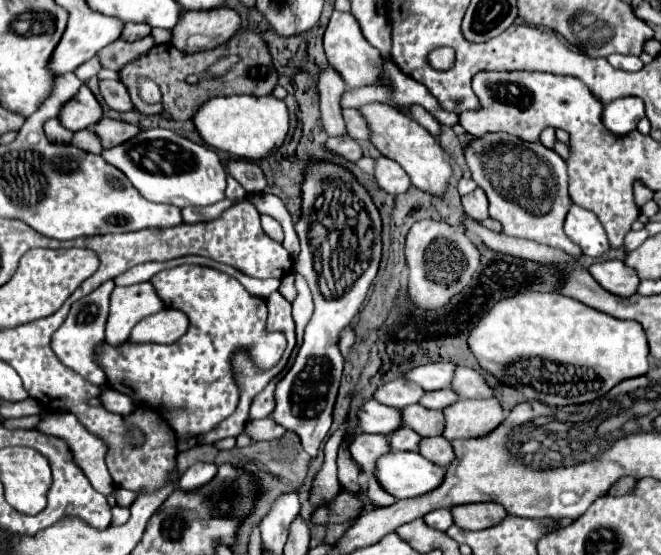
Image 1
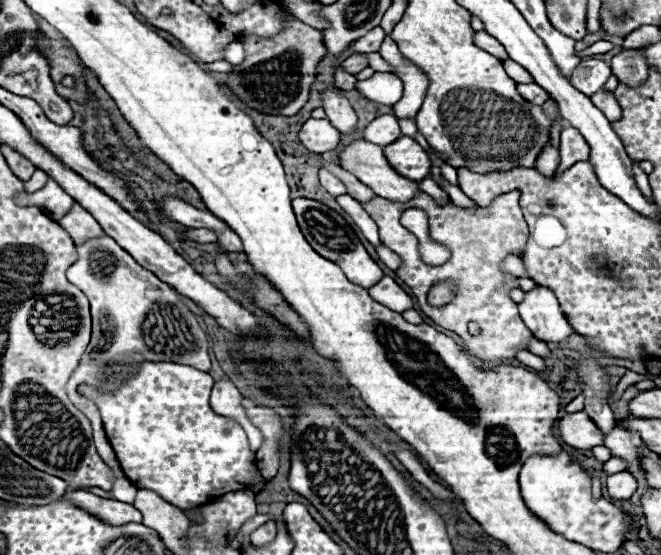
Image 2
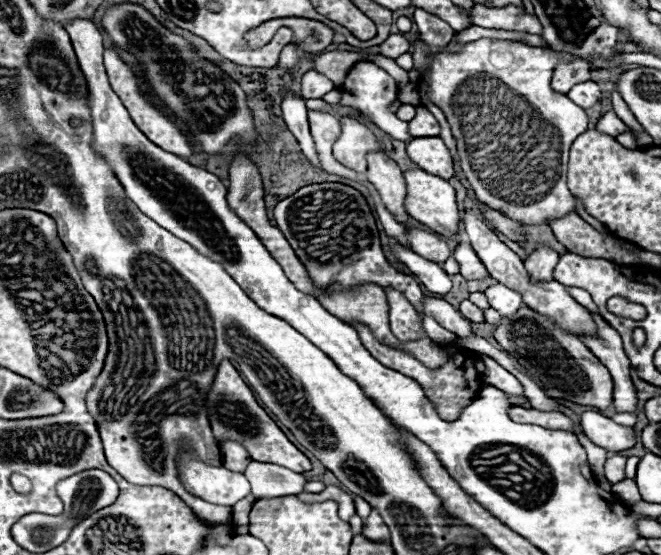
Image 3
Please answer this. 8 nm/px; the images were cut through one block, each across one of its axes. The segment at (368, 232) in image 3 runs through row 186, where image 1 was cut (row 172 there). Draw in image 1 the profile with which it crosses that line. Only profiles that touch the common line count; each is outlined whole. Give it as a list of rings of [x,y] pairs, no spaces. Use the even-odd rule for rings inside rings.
[[[312,160],[304,168],[300,220],[294,224],[294,230],[300,238],[300,248],[302,248],[302,252],[296,258],[296,270],[304,274],[304,278],[308,280],[308,286],[314,298],[314,314],[310,322],[306,324],[304,344],[300,346],[296,362],[276,386],[276,408],[272,412],[272,418],[278,424],[282,424],[286,430],[294,430],[300,436],[304,450],[312,458],[316,458],[318,448],[332,426],[332,410],[336,404],[340,378],[342,378],[344,360],[336,346],[338,336],[346,326],[352,324],[362,302],[366,300],[368,288],[372,286],[378,274],[378,266],[382,260],[382,218],[368,190],[354,178],[354,174],[348,168],[332,164],[332,162]]]

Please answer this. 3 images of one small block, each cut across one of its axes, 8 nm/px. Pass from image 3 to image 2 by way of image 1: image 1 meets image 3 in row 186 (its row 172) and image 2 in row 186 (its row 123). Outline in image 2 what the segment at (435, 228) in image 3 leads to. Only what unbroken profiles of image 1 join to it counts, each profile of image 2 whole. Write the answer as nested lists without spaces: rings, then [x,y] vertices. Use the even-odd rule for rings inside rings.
[[[352,140],[338,156],[344,170],[352,172],[362,184],[372,188],[382,198],[406,202],[412,200],[418,192],[416,182],[396,176],[396,172],[386,162],[382,148],[376,144],[366,140]]]

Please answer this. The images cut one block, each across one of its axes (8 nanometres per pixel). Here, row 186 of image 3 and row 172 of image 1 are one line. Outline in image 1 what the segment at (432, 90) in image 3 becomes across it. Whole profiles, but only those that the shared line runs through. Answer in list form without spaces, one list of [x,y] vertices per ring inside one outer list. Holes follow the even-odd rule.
[[[486,134],[474,138],[464,152],[472,180],[478,182],[490,200],[490,218],[502,224],[506,236],[534,240],[564,250],[574,258],[580,256],[580,248],[562,230],[572,200],[568,196],[566,162],[554,150],[510,134]]]

